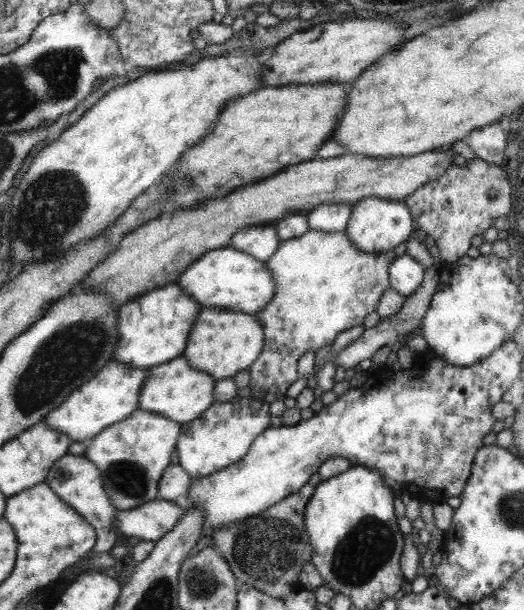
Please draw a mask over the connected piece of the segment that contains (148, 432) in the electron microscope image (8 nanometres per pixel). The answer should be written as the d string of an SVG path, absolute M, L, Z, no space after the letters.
M138 408L130 418L99 431L87 443L82 456L93 461L102 474L102 482L111 504L118 511L137 508L155 499L163 471L169 466L171 452L177 448L181 425L159 413Z

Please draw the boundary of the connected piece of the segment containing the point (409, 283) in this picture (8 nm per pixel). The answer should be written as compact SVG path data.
M406 254L395 257L387 270L390 288L404 297L415 292L425 273L425 268Z

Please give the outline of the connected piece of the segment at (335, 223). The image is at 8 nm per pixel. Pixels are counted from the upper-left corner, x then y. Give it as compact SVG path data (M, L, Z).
M323 204L315 207L306 215L310 224L310 230L321 232L343 231L349 223L352 205L347 204Z

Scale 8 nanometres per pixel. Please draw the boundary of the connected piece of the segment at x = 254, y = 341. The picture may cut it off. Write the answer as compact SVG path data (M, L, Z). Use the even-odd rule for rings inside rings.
M205 308L194 323L182 357L190 362L191 368L209 373L217 382L247 370L261 354L265 340L262 326L254 315L223 308Z

